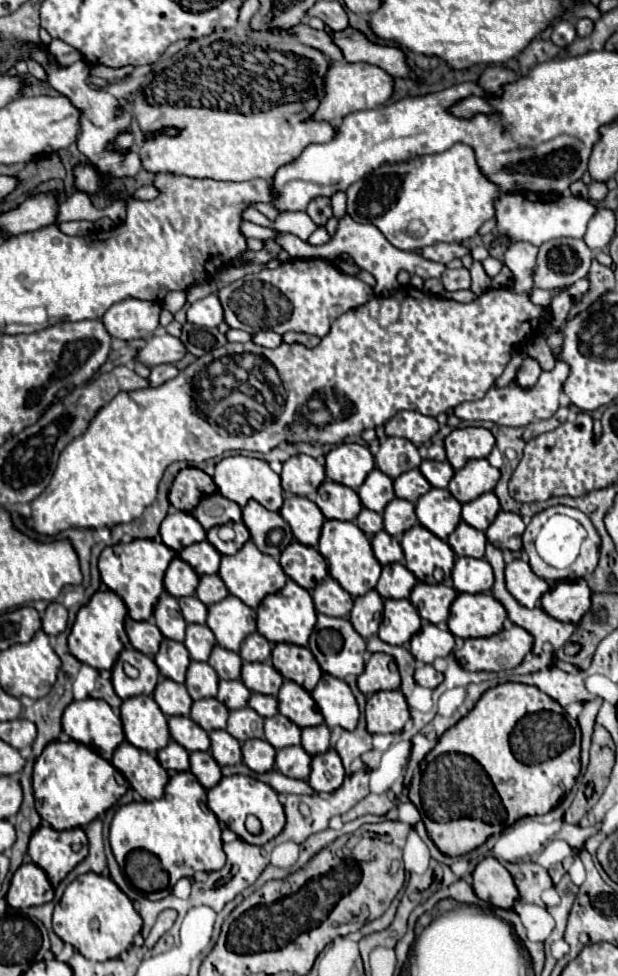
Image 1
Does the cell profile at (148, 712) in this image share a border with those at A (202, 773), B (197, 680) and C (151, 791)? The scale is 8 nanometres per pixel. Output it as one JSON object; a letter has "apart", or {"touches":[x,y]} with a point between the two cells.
{"A":"apart","B":"apart","C":{"touches":[139,748]}}

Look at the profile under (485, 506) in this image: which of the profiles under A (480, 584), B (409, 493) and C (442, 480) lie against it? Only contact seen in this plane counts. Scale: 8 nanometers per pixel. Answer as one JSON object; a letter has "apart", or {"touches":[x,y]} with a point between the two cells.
{"A":"apart","B":"apart","C":"apart"}

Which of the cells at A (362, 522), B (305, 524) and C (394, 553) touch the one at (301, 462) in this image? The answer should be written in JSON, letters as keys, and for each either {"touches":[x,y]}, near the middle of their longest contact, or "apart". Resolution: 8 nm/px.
{"A":"apart","B":{"touches":[296,495]},"C":"apart"}

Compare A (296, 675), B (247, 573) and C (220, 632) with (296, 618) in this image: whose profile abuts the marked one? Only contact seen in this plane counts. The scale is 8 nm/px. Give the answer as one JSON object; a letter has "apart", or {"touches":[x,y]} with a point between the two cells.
{"A":{"touches":[291,643]},"B":{"touches":[272,593]},"C":{"touches":[256,619]}}

